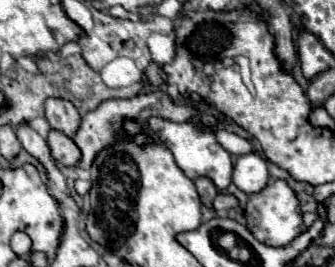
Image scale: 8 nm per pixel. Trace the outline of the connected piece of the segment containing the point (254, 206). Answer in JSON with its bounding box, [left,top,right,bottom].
[244,179,304,247]

